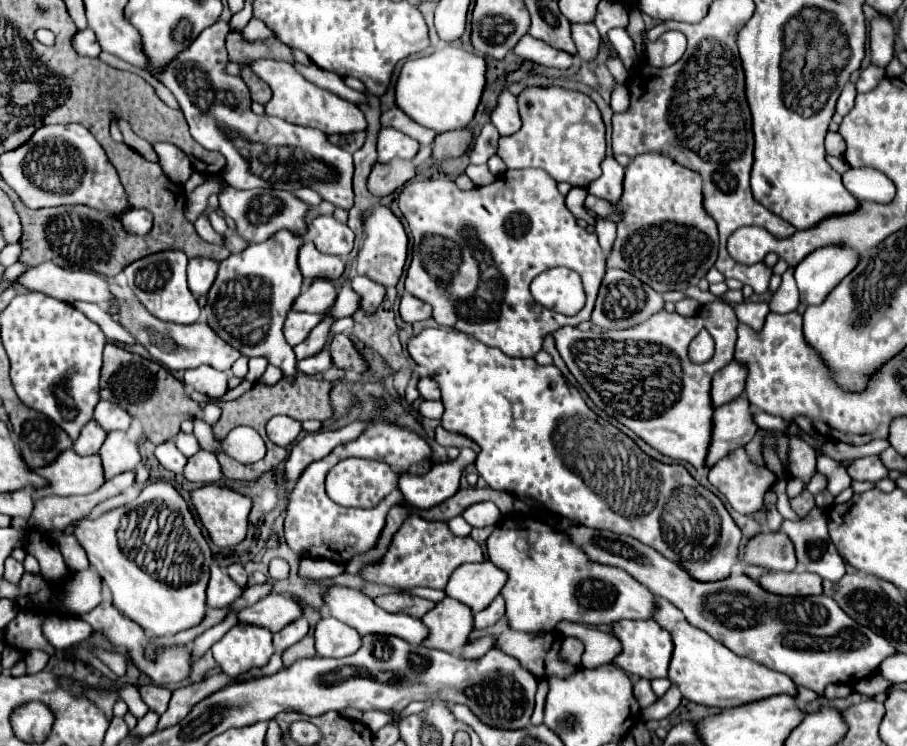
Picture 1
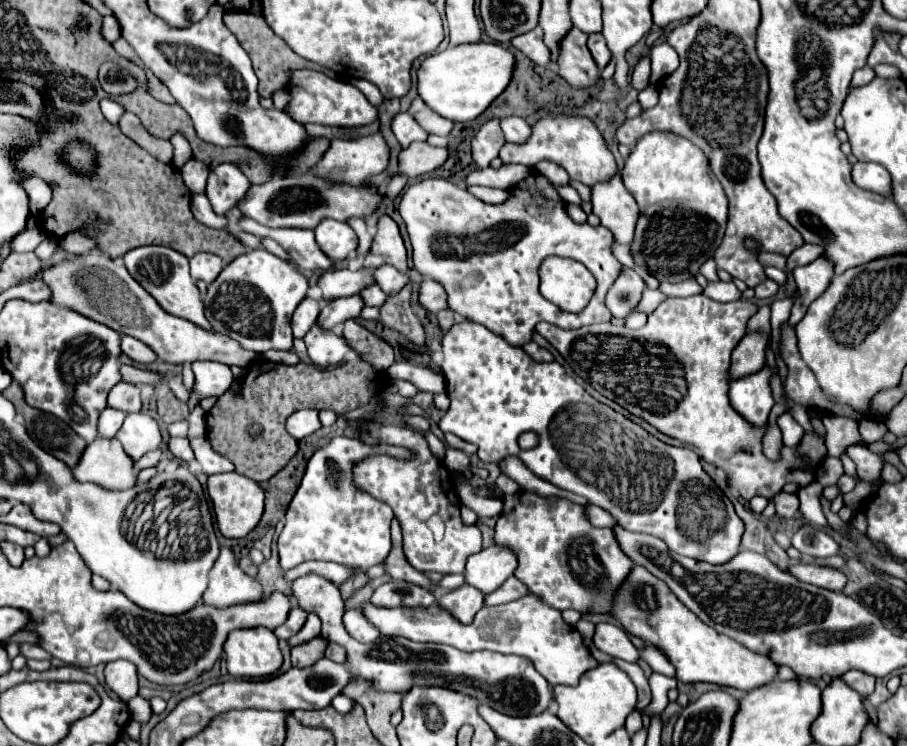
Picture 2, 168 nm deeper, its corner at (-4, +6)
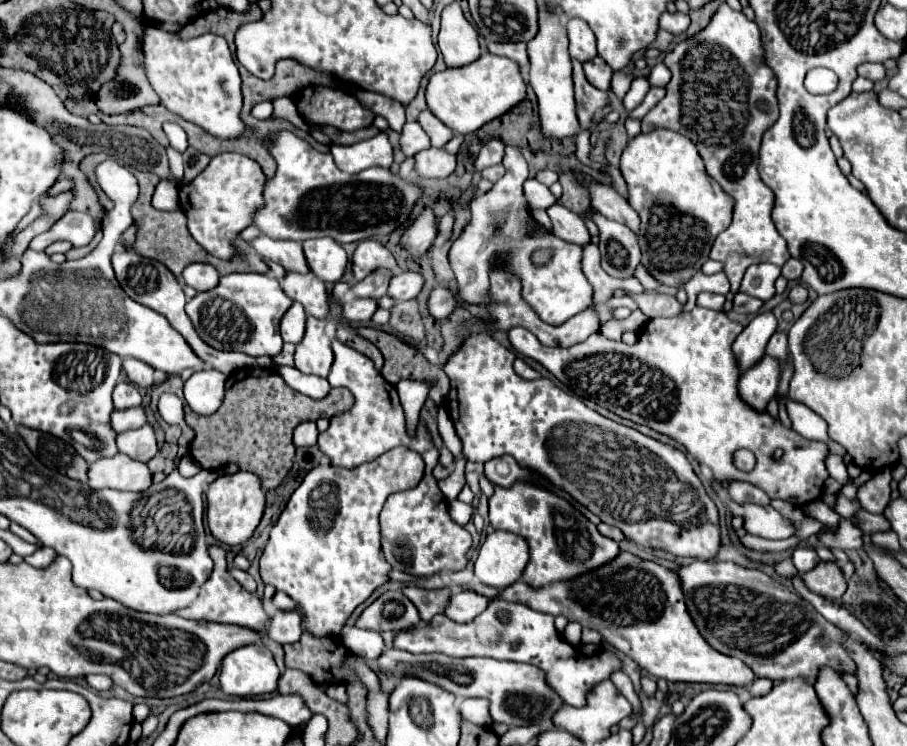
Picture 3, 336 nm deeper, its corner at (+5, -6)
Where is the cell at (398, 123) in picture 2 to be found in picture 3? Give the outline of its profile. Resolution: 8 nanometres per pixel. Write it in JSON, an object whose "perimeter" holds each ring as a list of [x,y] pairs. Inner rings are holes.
{"perimeter":[[[407,122],[401,134],[401,148],[405,152],[405,156],[415,156],[419,150],[429,148],[431,142],[427,138],[427,134],[421,130],[419,122]]]}

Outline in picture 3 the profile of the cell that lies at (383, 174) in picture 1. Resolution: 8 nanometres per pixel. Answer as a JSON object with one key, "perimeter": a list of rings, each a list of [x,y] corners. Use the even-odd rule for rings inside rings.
{"perimeter":[[[427,148],[415,154],[415,168],[425,178],[447,178],[457,166],[457,156],[445,148]]]}

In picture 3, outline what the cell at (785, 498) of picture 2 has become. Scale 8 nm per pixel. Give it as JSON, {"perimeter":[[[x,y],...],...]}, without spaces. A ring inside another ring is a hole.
{"perimeter":[[[731,482],[727,484],[727,490],[729,490],[729,496],[735,500],[735,502],[753,502],[753,504],[761,504],[761,506],[767,506],[769,504],[769,496],[757,488],[757,486],[751,486],[749,482]]]}

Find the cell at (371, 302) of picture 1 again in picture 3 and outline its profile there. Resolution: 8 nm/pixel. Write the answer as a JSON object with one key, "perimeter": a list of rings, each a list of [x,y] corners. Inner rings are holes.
{"perimeter":[[[401,272],[391,278],[389,296],[393,296],[399,302],[417,298],[423,288],[423,282],[425,282],[425,278],[419,272]]]}

